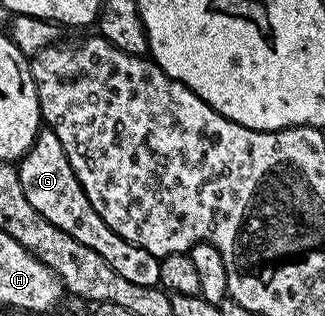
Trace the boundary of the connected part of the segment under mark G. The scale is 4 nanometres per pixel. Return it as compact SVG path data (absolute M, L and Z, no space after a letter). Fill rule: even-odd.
M40 128L27 154L19 158L17 168L21 179L21 191L25 191L25 199L29 199L29 203L33 203L35 210L45 215L45 219L49 219L49 223L73 235L77 243L85 243L85 247L97 251L97 255L101 255L101 259L105 259L105 263L109 263L109 267L113 267L117 275L129 279L129 283L141 283L141 287L159 285L160 258L149 255L149 251L129 243L124 237L114 233L103 222L101 215L97 215L93 203L89 203L65 155L65 147L61 147L61 139L57 139L52 129Z

